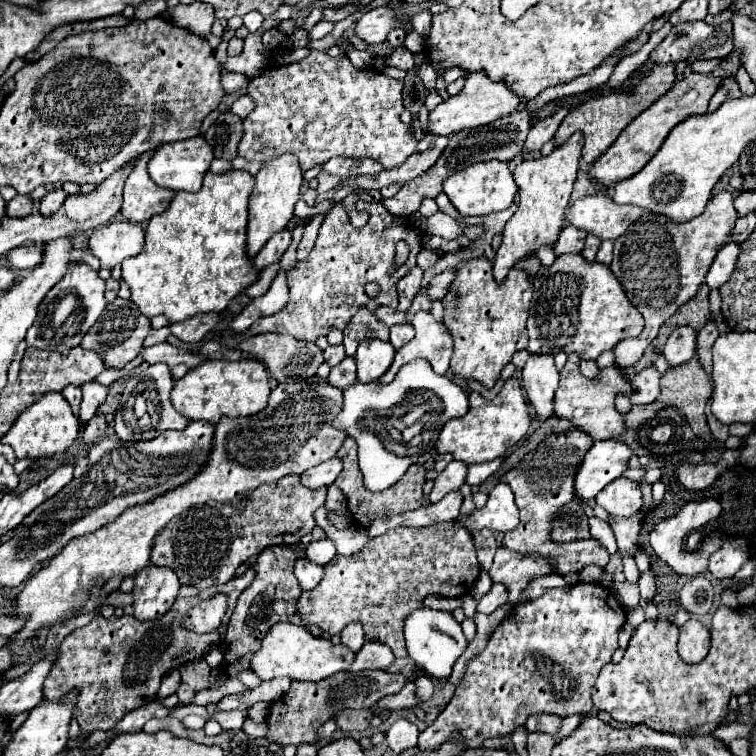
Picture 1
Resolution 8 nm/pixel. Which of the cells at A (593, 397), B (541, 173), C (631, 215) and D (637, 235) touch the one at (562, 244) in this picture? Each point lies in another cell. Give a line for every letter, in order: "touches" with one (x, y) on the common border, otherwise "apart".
A: apart
B: touches (557, 237)
C: touches (579, 228)
D: apart

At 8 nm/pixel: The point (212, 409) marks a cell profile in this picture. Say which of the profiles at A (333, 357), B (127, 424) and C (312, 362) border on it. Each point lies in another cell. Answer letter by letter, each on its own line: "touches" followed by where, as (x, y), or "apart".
A: apart
B: touches (173, 405)
C: touches (265, 367)

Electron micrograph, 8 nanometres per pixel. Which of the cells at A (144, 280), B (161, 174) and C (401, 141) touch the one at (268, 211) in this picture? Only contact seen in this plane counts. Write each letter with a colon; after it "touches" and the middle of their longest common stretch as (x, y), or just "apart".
A: touches (247, 219)
B: apart
C: touches (282, 154)

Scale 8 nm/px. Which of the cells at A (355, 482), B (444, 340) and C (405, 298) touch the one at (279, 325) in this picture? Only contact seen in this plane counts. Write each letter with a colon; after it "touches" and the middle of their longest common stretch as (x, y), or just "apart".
A: apart
B: apart
C: touches (396, 285)

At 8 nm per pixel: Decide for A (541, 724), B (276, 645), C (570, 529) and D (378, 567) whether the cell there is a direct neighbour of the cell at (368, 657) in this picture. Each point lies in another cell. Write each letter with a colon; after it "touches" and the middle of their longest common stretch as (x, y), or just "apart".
A: apart
B: touches (353, 660)
C: apart
D: touches (383, 644)

